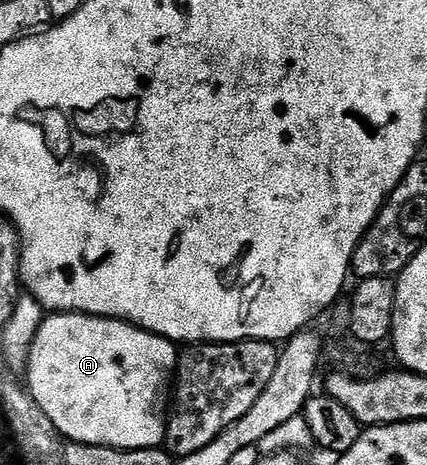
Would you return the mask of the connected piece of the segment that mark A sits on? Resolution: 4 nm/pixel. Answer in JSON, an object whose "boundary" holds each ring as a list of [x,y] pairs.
{"boundary":[[[60,312],[47,315],[43,320],[28,358],[24,380],[40,410],[52,418],[56,430],[67,441],[113,448],[156,448],[166,438],[168,405],[172,400],[172,381],[179,355],[175,341],[165,340],[124,320]]]}

